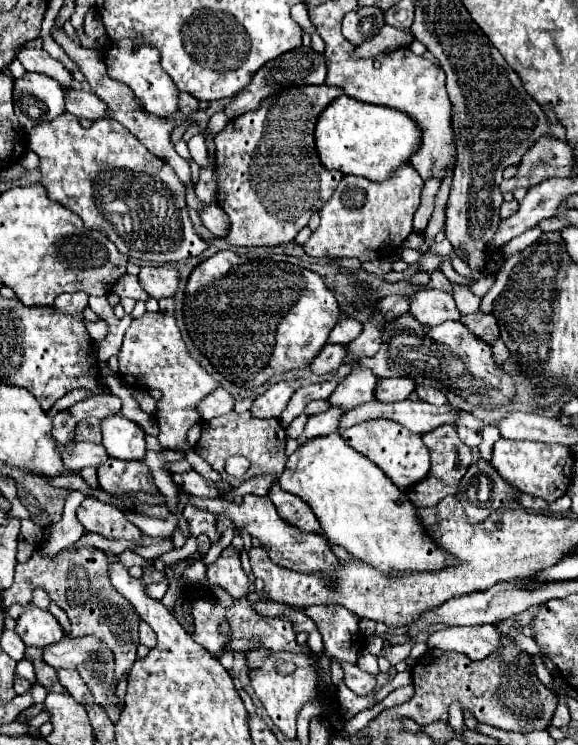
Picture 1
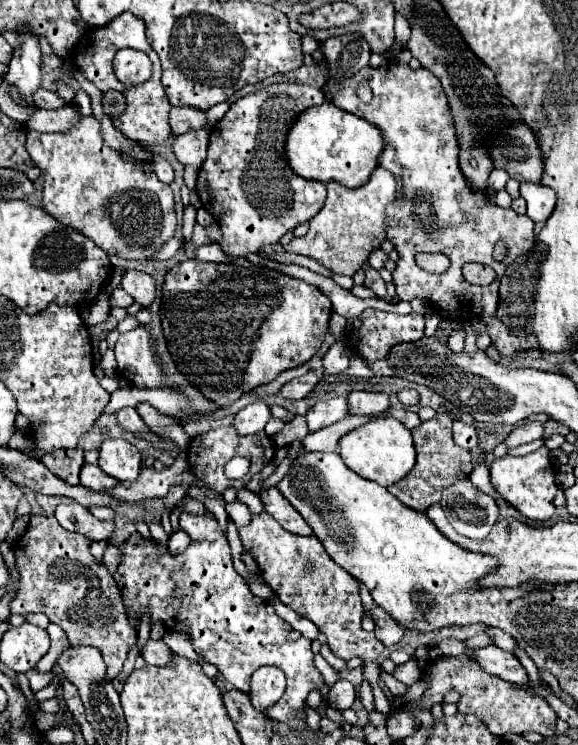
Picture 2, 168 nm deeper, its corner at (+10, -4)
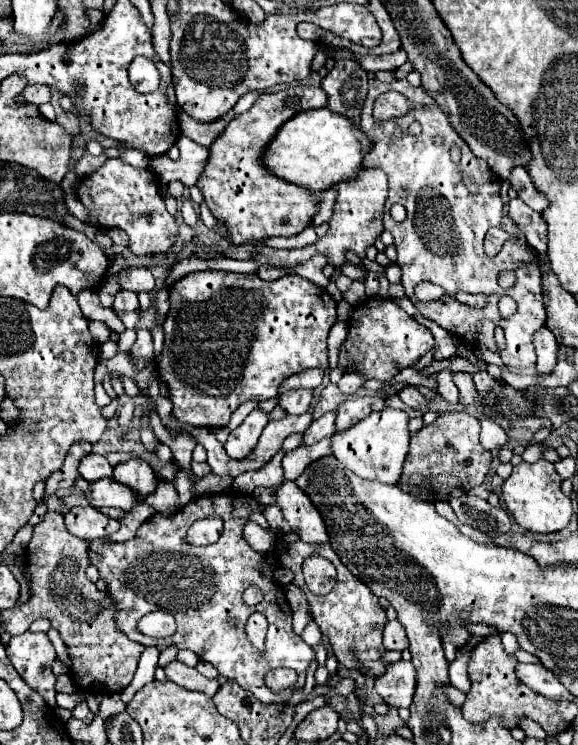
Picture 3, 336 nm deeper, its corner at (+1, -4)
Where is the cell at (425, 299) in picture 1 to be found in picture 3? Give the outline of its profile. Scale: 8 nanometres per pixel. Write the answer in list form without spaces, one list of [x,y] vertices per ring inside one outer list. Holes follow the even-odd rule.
[[[369,298],[359,304],[349,318],[349,334],[341,346],[339,366],[343,370],[349,370],[351,366],[351,370],[367,378],[389,380],[431,350],[433,344],[433,334],[423,324],[415,322],[407,312],[403,312],[395,302]]]

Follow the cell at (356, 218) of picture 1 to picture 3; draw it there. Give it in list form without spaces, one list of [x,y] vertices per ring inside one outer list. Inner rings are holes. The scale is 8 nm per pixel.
[[[363,170],[361,176],[357,176],[351,182],[341,182],[337,186],[337,200],[335,200],[335,210],[329,224],[329,230],[323,238],[319,238],[315,244],[303,246],[303,248],[295,248],[295,250],[273,250],[269,246],[257,244],[259,248],[259,256],[257,262],[261,264],[273,264],[273,266],[285,266],[285,264],[301,264],[311,260],[313,256],[321,254],[329,260],[329,264],[333,264],[333,268],[341,268],[347,258],[347,252],[355,252],[359,258],[365,258],[365,250],[369,246],[375,244],[375,240],[381,236],[383,232],[383,208],[385,208],[385,200],[387,200],[387,176],[381,170]]]

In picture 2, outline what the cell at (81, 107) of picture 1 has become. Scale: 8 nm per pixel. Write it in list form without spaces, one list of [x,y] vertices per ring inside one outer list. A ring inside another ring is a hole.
[[[38,88],[34,94],[34,106],[36,108],[48,108],[48,110],[56,110],[56,108],[62,108],[66,106],[66,102],[62,98],[58,98],[56,92],[50,92],[50,90],[44,90],[44,88]]]

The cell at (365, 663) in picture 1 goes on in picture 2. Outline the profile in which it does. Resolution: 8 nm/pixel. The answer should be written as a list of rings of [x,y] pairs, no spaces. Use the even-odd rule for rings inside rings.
[[[364,680],[362,682],[362,688],[360,688],[360,702],[362,702],[362,706],[368,710],[368,712],[372,712],[374,710],[374,696],[372,696],[372,688],[370,688],[370,684]]]

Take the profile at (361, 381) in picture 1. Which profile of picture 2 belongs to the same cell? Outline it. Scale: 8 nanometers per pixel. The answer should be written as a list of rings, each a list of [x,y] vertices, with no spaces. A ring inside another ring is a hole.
[[[344,396],[330,398],[330,400],[318,400],[314,404],[314,408],[310,408],[306,414],[308,432],[316,432],[320,428],[326,428],[326,426],[338,422],[340,418],[344,418],[346,414],[348,414],[348,408],[346,408]]]

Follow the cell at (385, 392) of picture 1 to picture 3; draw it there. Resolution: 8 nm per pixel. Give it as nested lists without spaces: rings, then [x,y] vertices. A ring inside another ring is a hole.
[[[357,396],[351,398],[347,402],[343,402],[337,408],[337,430],[347,430],[353,424],[357,424],[359,420],[367,418],[371,412],[375,410],[383,410],[385,408],[385,400],[379,396]]]

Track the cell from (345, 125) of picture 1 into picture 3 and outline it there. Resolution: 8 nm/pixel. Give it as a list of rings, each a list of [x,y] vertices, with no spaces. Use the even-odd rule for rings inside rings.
[[[329,108],[305,110],[299,112],[299,116],[295,116],[293,120],[285,122],[285,126],[277,132],[273,142],[265,150],[265,164],[273,174],[281,176],[287,182],[301,184],[309,190],[327,190],[339,182],[353,180],[363,170],[363,156],[371,152],[371,146],[373,142],[369,140],[369,136],[365,136],[365,132],[359,126],[355,126],[353,120],[349,120],[347,116],[343,118],[337,112],[331,112]]]

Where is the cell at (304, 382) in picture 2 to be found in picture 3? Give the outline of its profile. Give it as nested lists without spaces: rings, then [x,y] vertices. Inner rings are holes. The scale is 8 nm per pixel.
[[[297,388],[297,390],[289,390],[283,392],[279,398],[279,404],[289,412],[289,414],[303,414],[309,410],[313,400],[313,390],[309,388]]]

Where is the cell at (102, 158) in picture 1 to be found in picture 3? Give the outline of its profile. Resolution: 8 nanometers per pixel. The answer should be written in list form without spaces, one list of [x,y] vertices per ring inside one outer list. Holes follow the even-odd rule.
[[[109,158],[91,176],[79,178],[77,198],[87,210],[87,224],[109,230],[121,228],[129,236],[129,252],[135,256],[151,256],[157,252],[169,252],[177,240],[177,222],[167,212],[161,184],[151,170],[141,170],[125,164],[123,160]]]

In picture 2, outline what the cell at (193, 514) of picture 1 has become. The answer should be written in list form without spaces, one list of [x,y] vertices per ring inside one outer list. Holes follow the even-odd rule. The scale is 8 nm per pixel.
[[[182,512],[180,514],[180,528],[186,530],[192,538],[190,548],[186,548],[182,554],[178,556],[172,555],[168,550],[162,553],[156,546],[156,542],[152,538],[142,538],[138,532],[132,534],[122,546],[122,560],[118,564],[118,574],[122,576],[122,602],[126,608],[126,616],[128,622],[134,630],[138,630],[140,626],[140,618],[144,612],[150,614],[150,622],[152,624],[162,624],[168,632],[182,632],[190,636],[190,642],[194,646],[194,652],[198,656],[202,656],[206,662],[214,664],[218,668],[218,672],[240,692],[250,692],[250,676],[256,668],[272,664],[284,670],[286,678],[288,678],[288,688],[282,696],[282,700],[278,700],[276,704],[272,704],[268,708],[268,716],[280,722],[286,722],[294,728],[300,728],[304,724],[302,718],[298,718],[294,714],[294,710],[304,708],[304,698],[308,696],[308,692],[316,686],[322,688],[322,696],[328,696],[326,684],[322,674],[316,670],[314,666],[314,654],[310,650],[310,640],[302,638],[296,642],[286,640],[288,632],[292,630],[288,622],[284,622],[280,616],[276,616],[272,604],[268,600],[262,600],[258,596],[254,596],[248,588],[248,584],[244,582],[244,578],[234,570],[232,566],[232,556],[230,556],[230,546],[226,540],[224,530],[218,526],[214,514],[190,514],[190,512]]]

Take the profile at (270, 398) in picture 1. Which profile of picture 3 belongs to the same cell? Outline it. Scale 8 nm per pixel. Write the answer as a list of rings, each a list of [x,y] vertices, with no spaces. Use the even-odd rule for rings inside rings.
[[[255,408],[235,430],[231,430],[229,440],[225,442],[227,454],[235,460],[241,460],[243,456],[247,456],[255,448],[267,422],[269,422],[269,412]]]

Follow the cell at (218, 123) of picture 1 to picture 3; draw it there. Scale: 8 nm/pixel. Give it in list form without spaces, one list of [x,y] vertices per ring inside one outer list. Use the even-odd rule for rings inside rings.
[[[185,136],[177,140],[177,148],[181,150],[177,162],[169,162],[167,154],[153,156],[149,162],[149,170],[153,170],[157,178],[165,184],[171,180],[179,180],[185,186],[193,186],[199,180],[201,172],[205,170],[205,164],[209,160],[209,148],[195,144]]]

